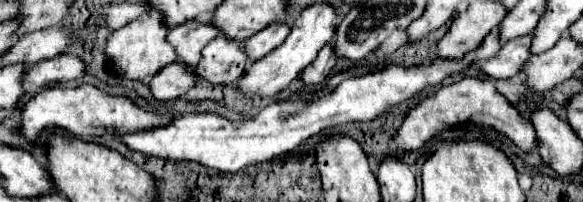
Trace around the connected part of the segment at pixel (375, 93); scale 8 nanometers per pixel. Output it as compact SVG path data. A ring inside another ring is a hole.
M493 31L485 37L481 47L471 51L461 63L443 59L429 65L417 65L417 67L407 67L407 69L387 67L373 75L349 77L341 81L331 93L321 95L319 99L273 103L251 119L231 121L217 115L187 115L187 117L173 119L171 123L161 125L161 127L149 127L149 129L121 133L121 135L115 133L113 137L119 139L131 151L139 151L151 157L163 157L163 159L175 159L175 161L187 159L187 161L195 161L205 167L211 167L219 173L237 173L239 169L247 165L263 163L277 155L293 153L303 141L319 135L321 131L327 131L351 121L373 121L385 109L397 107L401 101L407 101L409 97L423 91L425 87L441 83L449 75L463 71L465 67L473 63L473 59L487 59L489 55L495 55L501 47L503 43L497 39L497 31ZM151 137L159 137L159 139L151 139Z

